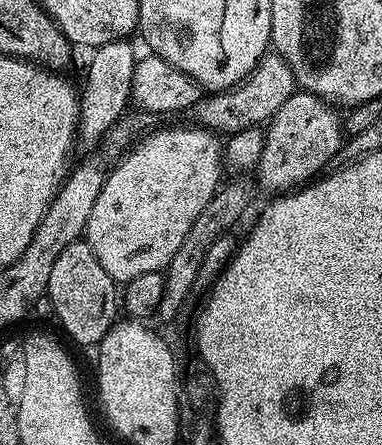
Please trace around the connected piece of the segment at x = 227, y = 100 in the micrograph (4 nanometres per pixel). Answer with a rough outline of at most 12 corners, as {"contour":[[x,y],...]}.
{"contour":[[267,53],[228,91],[203,94],[189,122],[229,137],[268,124],[292,97],[288,61]]}

